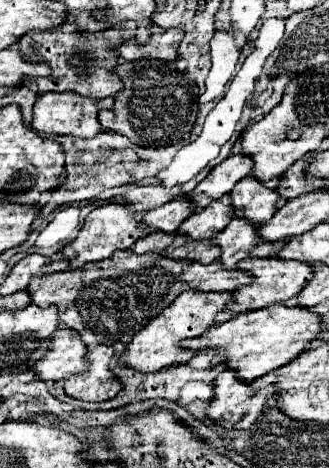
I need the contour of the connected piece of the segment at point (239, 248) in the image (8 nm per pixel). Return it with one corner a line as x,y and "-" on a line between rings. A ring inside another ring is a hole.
234,217
228,227
214,237
214,245
222,249
220,261
224,267
232,269
246,257
276,257
286,247
286,241
274,241
274,245
270,245
258,237
258,225
250,225
250,221
242,217

